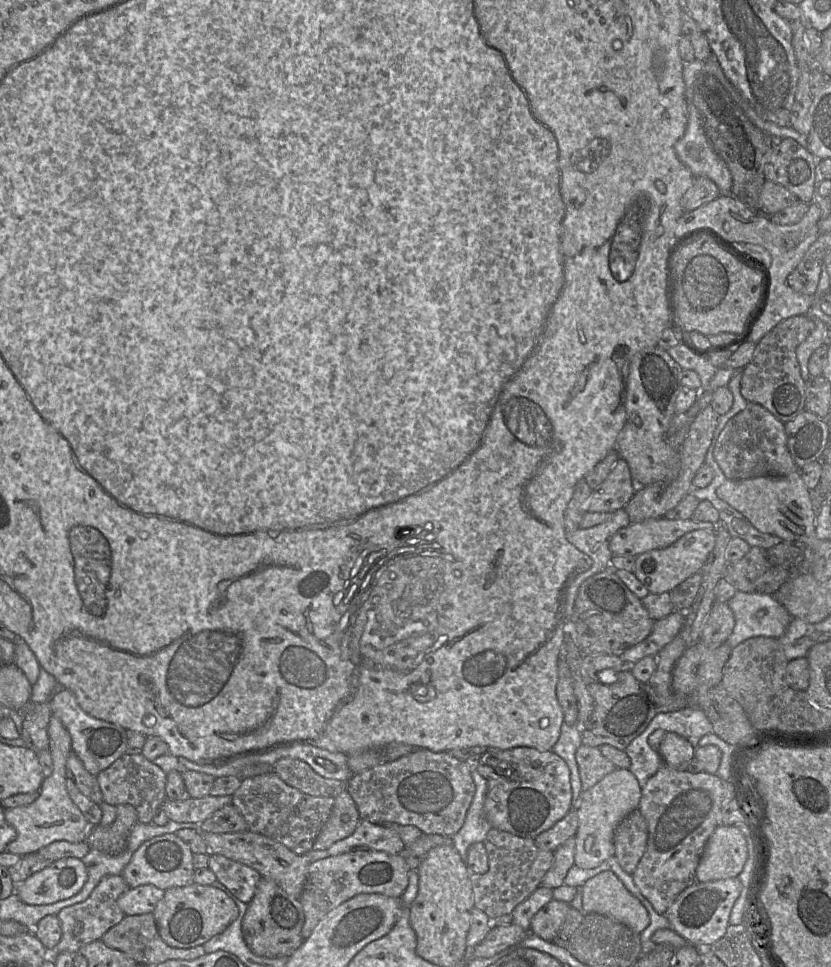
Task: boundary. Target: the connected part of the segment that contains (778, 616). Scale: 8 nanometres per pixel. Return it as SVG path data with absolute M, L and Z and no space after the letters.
M737 590L727 602L735 618L735 625L726 643L734 648L748 638L784 635L792 616L772 594Z

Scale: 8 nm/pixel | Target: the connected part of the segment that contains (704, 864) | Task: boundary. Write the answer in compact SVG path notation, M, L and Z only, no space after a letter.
M719 825L708 839L697 866L697 882L738 877L747 858L748 843L740 829Z

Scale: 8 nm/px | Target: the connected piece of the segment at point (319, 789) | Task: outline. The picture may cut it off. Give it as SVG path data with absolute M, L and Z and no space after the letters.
M280 758L273 765L276 773L286 784L312 796L338 796L346 789L347 782L327 779L317 774L309 764L298 758Z

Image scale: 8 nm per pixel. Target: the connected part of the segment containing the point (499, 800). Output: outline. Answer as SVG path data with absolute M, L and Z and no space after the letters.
M515 747L496 753L497 766L487 779L484 812L491 827L534 839L572 809L572 788L567 763L552 751Z

